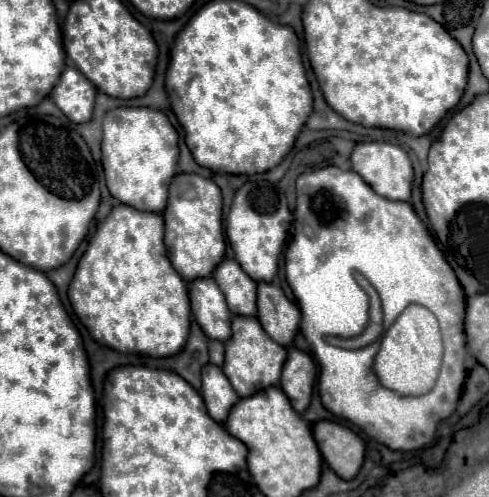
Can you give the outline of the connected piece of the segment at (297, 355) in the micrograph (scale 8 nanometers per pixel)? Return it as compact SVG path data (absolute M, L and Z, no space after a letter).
M291 348L289 358L283 366L283 376L281 376L281 390L287 394L291 400L293 408L301 414L313 394L313 384L315 384L315 362L309 354Z

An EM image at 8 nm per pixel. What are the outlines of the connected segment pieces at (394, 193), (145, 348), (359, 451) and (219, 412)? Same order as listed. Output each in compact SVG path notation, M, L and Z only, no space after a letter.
M361 142L351 154L353 170L381 196L389 200L409 200L413 186L413 166L407 152L389 142Z
M119 204L99 224L91 238L77 272L69 284L69 300L75 314L87 326L91 336L113 350L137 352L151 358L175 356L187 342L191 306L185 280L171 268L163 244L163 216L155 212L141 212L131 206Z
M329 420L317 422L313 426L313 436L325 462L337 472L337 476L343 480L353 480L363 464L363 440L347 426Z
M207 364L203 368L203 386L201 396L207 404L209 416L217 422L225 422L229 410L235 406L239 396L231 388L231 382L223 374L223 370L215 364Z

